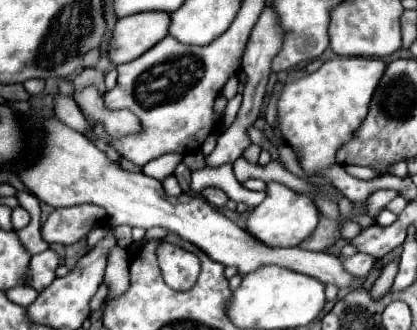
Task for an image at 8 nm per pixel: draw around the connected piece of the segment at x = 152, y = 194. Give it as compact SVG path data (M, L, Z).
M49 118L43 122L45 128L45 144L41 158L35 166L29 166L19 172L23 184L35 194L41 202L61 208L61 206L75 206L75 204L97 204L107 210L107 216L113 224L127 224L131 228L165 228L179 238L199 246L211 260L223 266L239 268L239 274L245 276L255 272L261 266L283 266L307 276L321 280L323 284L335 284L337 288L349 286L355 278L349 276L339 258L329 252L307 252L301 248L269 248L249 236L243 228L233 224L223 212L213 208L207 200L193 194L179 194L169 196L165 194L159 180L143 174L143 172L129 172L119 164L111 162L105 152L101 152L91 140L83 134L75 132L73 128L65 126L63 122Z

